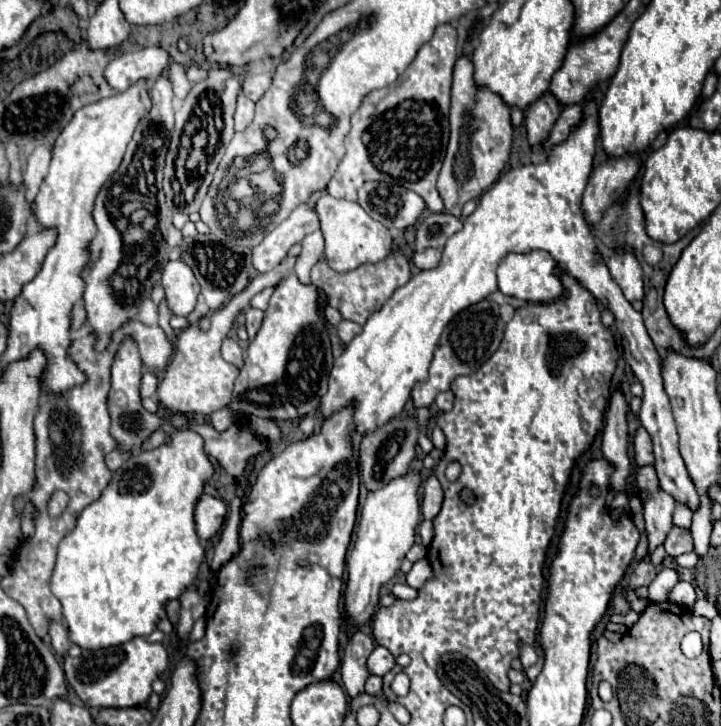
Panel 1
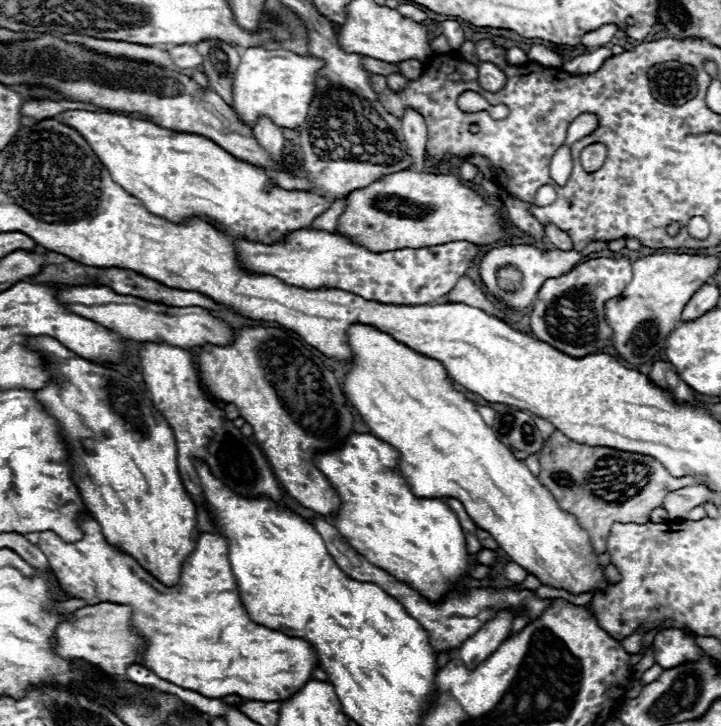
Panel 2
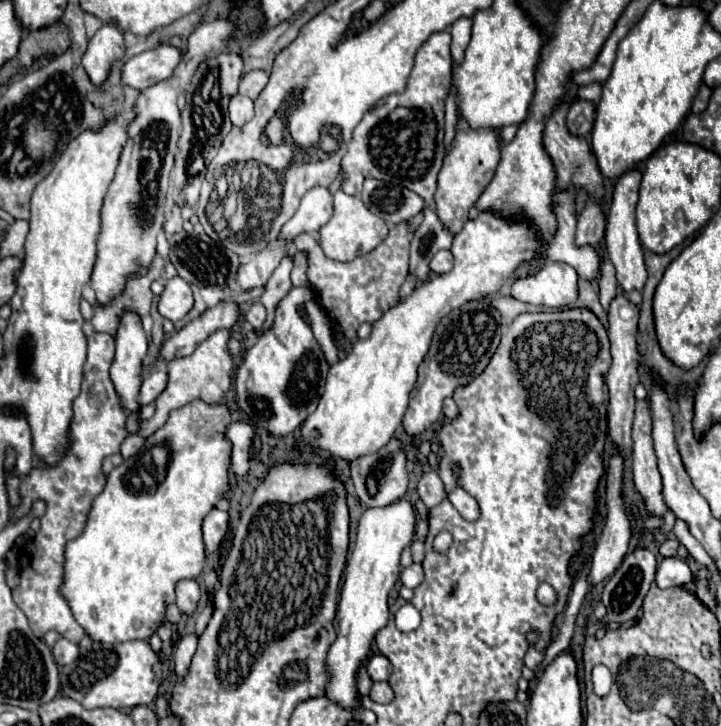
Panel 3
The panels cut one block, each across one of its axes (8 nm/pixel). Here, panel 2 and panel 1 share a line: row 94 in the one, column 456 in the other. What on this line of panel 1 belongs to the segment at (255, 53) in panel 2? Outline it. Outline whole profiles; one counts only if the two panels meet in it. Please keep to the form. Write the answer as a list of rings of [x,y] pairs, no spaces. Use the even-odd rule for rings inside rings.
[[[588,102],[584,106],[584,124],[580,124],[580,128],[576,128],[564,144],[554,146],[548,152],[546,162],[514,168],[484,192],[474,214],[464,218],[464,228],[448,238],[442,250],[440,266],[416,272],[406,286],[398,288],[390,296],[382,310],[368,318],[362,334],[358,334],[348,344],[346,352],[334,360],[328,392],[320,402],[322,420],[342,408],[354,408],[354,430],[366,436],[378,426],[384,426],[392,418],[400,416],[414,384],[428,378],[432,352],[448,320],[452,320],[456,312],[478,304],[498,290],[496,268],[510,252],[528,254],[534,250],[546,250],[572,278],[580,280],[580,284],[602,306],[614,312],[616,328],[624,346],[624,358],[644,386],[640,422],[652,436],[660,488],[692,512],[698,510],[700,502],[696,488],[678,452],[676,424],[662,386],[660,356],[644,328],[642,314],[630,306],[620,286],[612,280],[612,274],[604,264],[580,210],[582,194],[592,170],[596,142],[598,110],[594,102]]]

